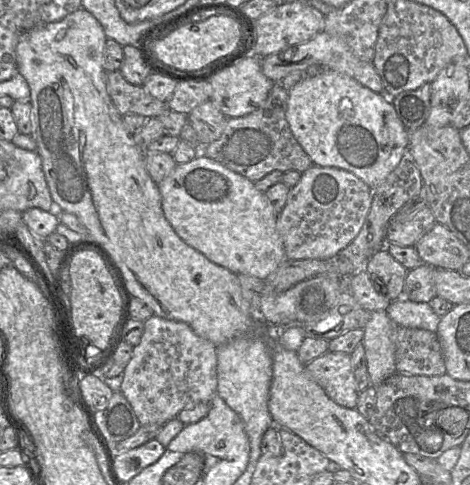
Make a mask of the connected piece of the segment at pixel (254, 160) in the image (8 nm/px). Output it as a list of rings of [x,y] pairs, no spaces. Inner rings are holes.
[[[281,82],[274,83],[262,107],[243,117],[228,118],[221,136],[201,146],[200,153],[252,182],[273,171],[305,172],[313,163],[291,132],[286,120],[287,102],[288,91]]]

